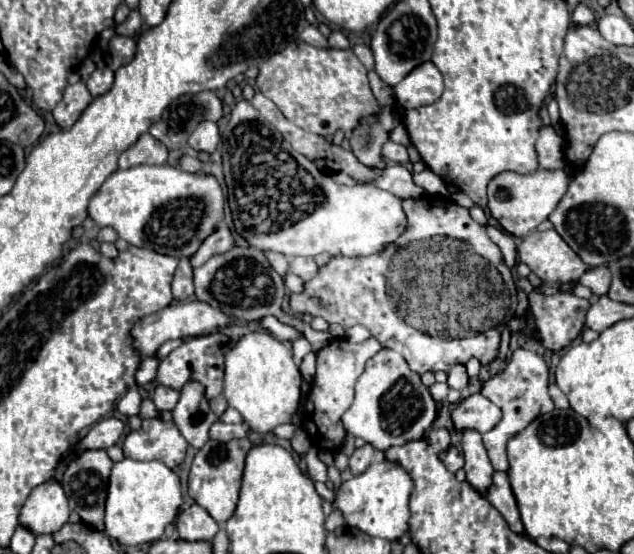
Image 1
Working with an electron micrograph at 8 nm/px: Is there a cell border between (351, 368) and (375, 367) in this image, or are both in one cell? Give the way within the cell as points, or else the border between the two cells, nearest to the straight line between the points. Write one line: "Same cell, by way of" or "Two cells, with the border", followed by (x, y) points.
Two cells, with the border (346, 434), (345, 428), (342, 426), (341, 417), (353, 404), (354, 388), (357, 379), (364, 371), (365, 363), (382, 348)

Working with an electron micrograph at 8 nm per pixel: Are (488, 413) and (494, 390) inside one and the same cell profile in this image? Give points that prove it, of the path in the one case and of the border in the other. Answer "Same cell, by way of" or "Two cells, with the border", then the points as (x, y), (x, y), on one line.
Two cells, with the border (481, 392), (483, 397), (487, 397), (489, 401), (492, 401), (502, 411), (501, 421), (482, 436)

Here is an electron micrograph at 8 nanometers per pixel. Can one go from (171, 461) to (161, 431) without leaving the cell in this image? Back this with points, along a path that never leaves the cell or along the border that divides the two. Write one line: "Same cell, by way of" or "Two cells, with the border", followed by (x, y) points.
Same cell, by way of (168, 447)

